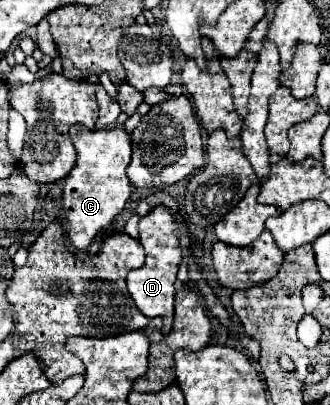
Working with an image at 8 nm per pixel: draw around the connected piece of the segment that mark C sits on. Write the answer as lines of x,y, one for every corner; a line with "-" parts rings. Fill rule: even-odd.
71,126
69,136
77,150
77,162
69,176
63,180
63,208
67,216
67,238
77,250
87,250
97,238
99,230
115,220
123,210
131,182
125,174
131,162
131,138
125,130
81,130

